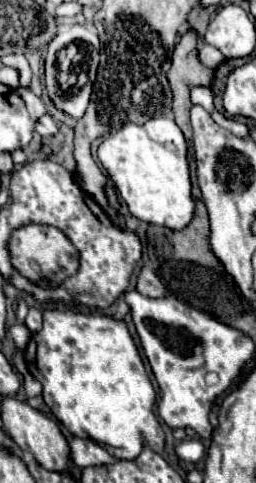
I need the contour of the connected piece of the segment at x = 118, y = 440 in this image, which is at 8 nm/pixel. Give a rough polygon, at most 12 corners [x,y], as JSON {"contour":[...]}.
{"contour":[[43,309],[25,349],[75,437],[155,453],[165,433],[127,323]]}

